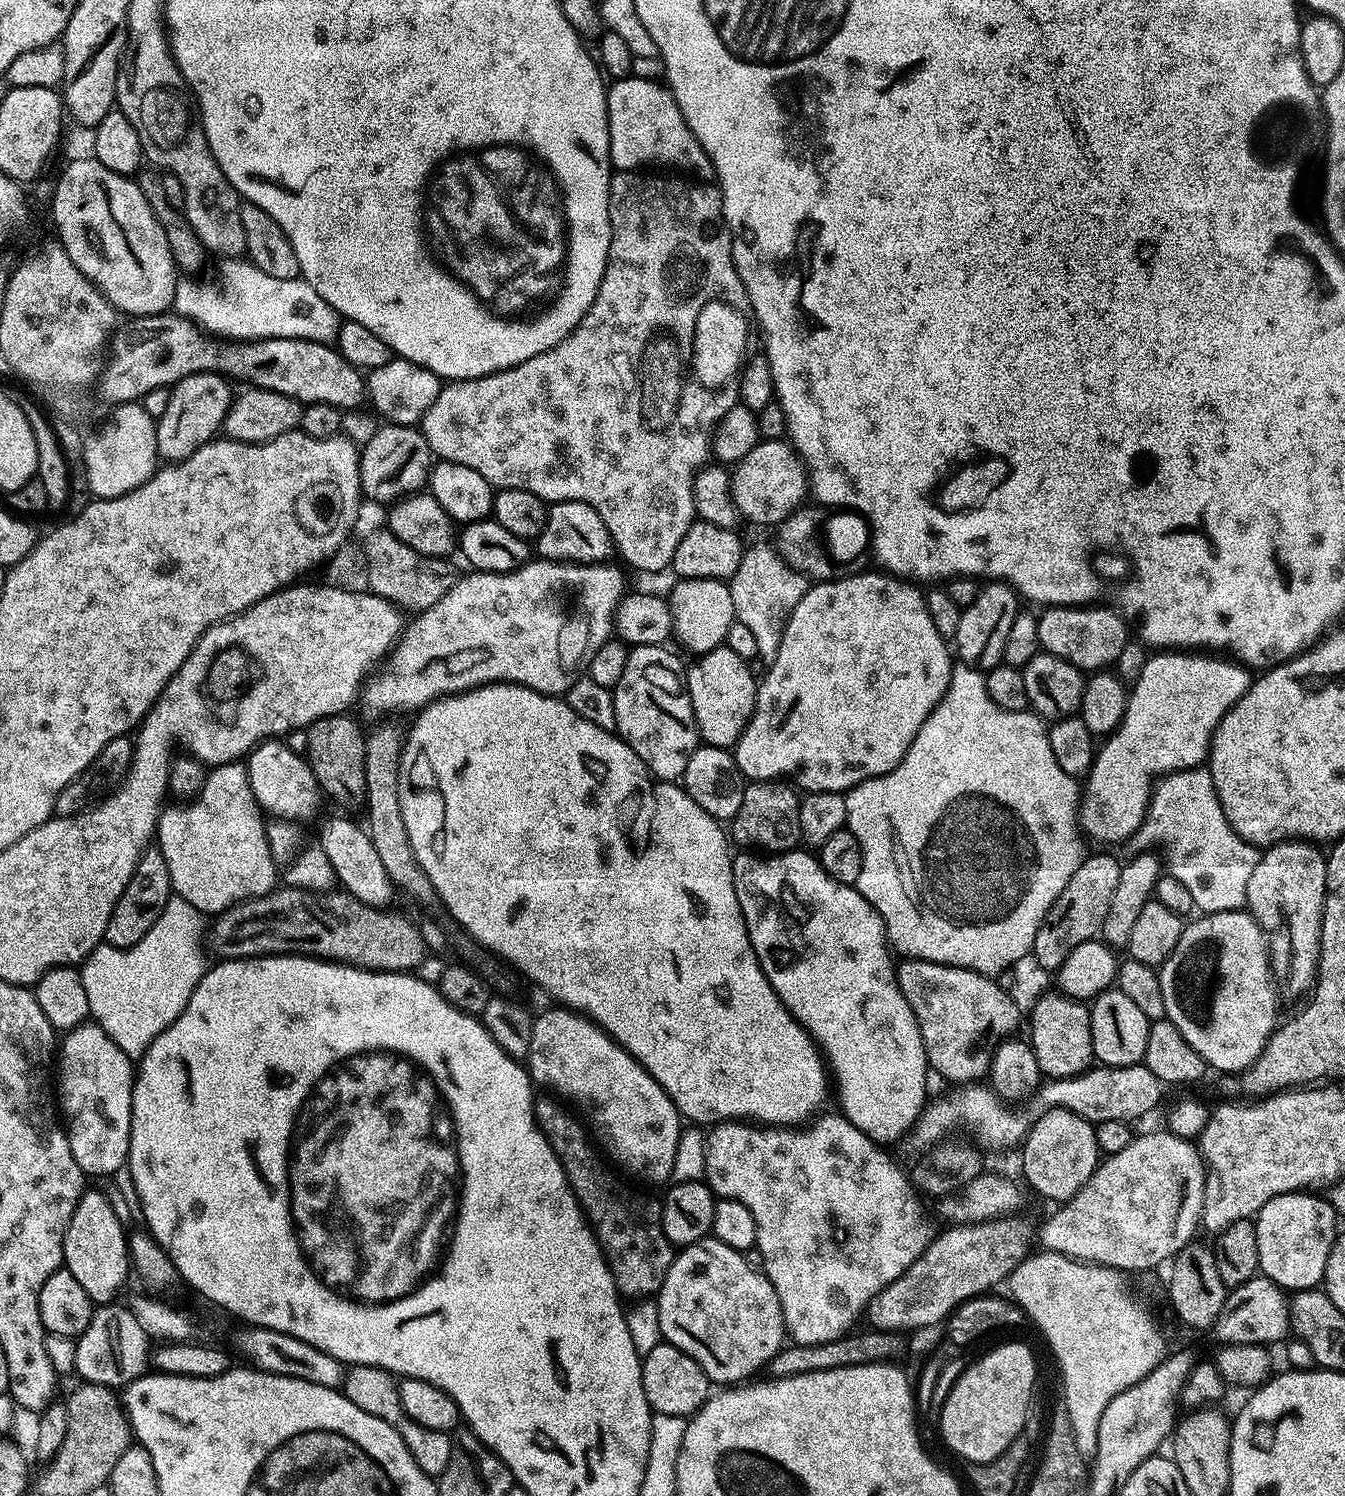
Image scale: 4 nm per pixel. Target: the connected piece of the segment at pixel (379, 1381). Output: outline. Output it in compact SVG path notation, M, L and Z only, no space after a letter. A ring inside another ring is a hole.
M353 1364L343 1373L342 1391L344 1397L354 1402L354 1406L358 1406L358 1410L366 1410L366 1414L374 1414L374 1418L382 1418L382 1422L394 1426L402 1442L406 1442L410 1454L414 1454L414 1462L422 1466L427 1476L440 1477L454 1451L453 1437L447 1432L435 1432L424 1428L408 1417L406 1410L402 1410L400 1386L393 1373L386 1371L385 1368L375 1368L369 1364Z

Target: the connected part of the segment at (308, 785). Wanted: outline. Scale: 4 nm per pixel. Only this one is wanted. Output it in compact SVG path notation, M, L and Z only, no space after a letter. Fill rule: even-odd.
M273 738L257 744L246 757L246 767L250 790L269 817L280 822L308 822L304 820L310 819L319 810L322 793L312 767L301 753L290 750L287 743Z

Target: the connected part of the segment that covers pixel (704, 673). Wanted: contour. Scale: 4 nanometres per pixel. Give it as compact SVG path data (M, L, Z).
M715 648L703 653L696 665L686 672L690 702L696 719L696 731L705 745L731 749L743 734L756 705L757 677L752 677L753 665L738 658L734 650Z

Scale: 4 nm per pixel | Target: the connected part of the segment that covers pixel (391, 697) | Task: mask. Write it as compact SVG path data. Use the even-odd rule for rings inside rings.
M543 558L529 559L528 563L513 572L478 572L469 571L469 576L461 575L455 584L434 602L424 612L417 612L407 621L406 627L401 631L398 639L392 644L386 659L363 681L362 691L358 696L358 704L364 707L368 716L384 716L387 712L404 712L407 708L419 710L427 704L442 696L467 692L470 688L479 688L485 684L521 684L523 688L529 688L535 692L541 692L547 696L563 697L568 687L581 675L582 669L587 665L588 659L613 635L614 611L621 596L625 595L624 576L616 568L611 568L611 563L603 564L573 564L558 560L546 560Z

